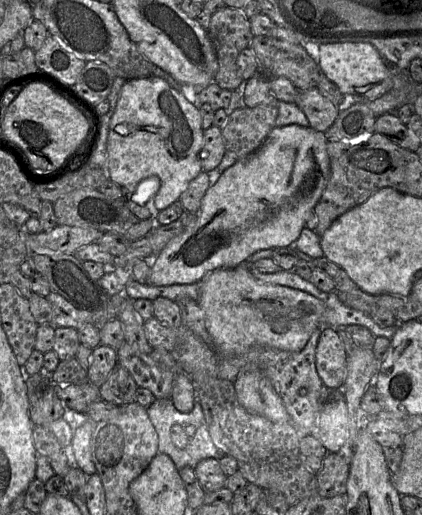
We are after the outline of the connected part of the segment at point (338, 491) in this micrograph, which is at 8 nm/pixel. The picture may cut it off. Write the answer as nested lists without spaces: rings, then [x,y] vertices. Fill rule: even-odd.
[[[328,453],[316,474],[317,492],[323,498],[344,495],[349,476],[349,464],[340,453]]]

